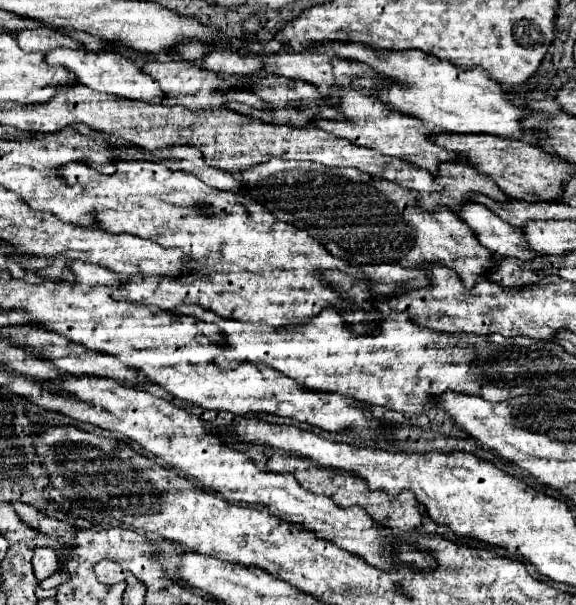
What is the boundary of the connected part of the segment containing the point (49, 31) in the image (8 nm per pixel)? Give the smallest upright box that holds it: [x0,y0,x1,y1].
[18,26,80,52]

